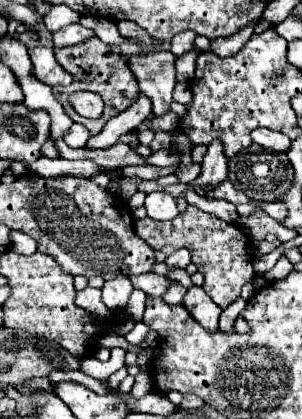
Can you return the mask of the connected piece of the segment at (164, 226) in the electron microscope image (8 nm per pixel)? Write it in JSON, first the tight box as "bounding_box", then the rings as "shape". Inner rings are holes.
{"bounding_box":[134,205,254,309],"shape":[[[188,205],[184,213],[170,221],[154,221],[150,217],[140,219],[134,223],[134,231],[138,237],[142,237],[152,249],[164,251],[170,255],[176,249],[188,249],[192,253],[192,263],[198,267],[198,271],[204,275],[204,291],[218,303],[220,309],[226,309],[232,301],[240,297],[240,289],[244,283],[250,283],[254,279],[252,269],[252,253],[250,253],[250,239],[236,223],[226,223],[210,213],[200,211],[194,205]]]}

